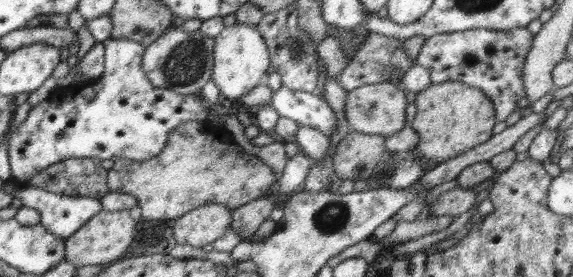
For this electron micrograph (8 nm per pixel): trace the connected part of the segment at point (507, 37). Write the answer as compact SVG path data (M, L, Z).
M527 27L506 31L480 28L435 34L425 38L417 64L427 68L434 84L456 81L475 86L491 99L495 122L504 122L512 112L519 111L516 101L525 96L523 68L533 38Z

